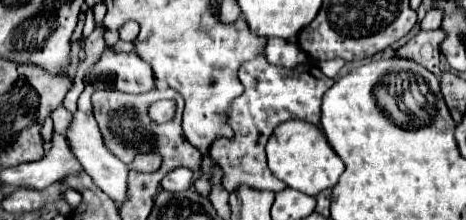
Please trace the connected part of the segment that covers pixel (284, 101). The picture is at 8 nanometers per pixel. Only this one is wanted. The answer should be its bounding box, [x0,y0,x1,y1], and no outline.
[208,55,334,193]

